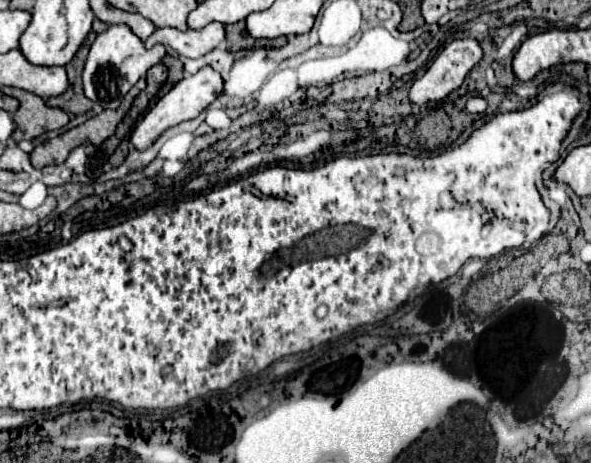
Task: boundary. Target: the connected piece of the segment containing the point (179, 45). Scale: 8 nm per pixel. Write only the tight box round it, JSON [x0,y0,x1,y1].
[146,22,226,58]

